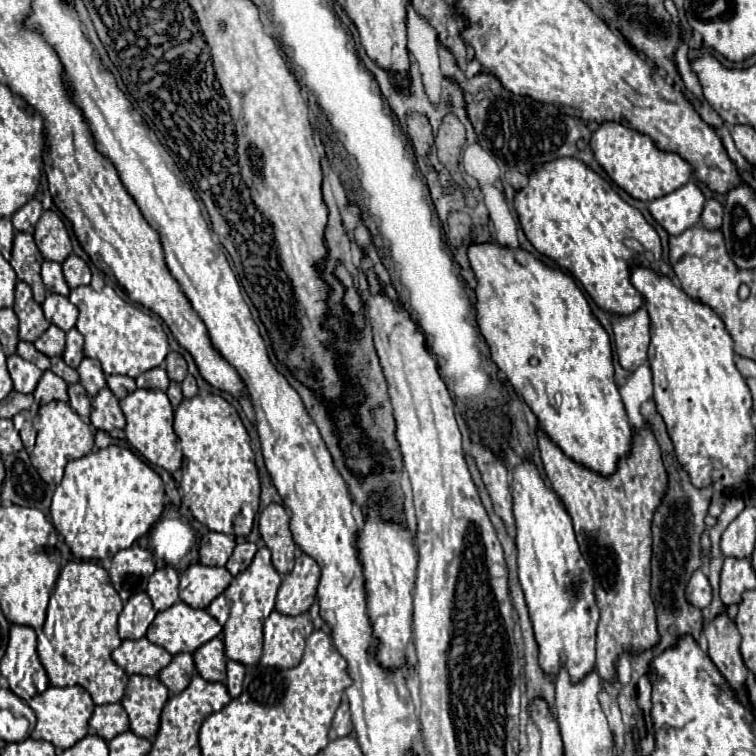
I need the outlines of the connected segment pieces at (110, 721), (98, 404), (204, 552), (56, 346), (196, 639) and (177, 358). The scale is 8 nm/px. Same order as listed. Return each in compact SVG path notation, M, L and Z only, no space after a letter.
M121 703L97 705L93 717L89 719L89 727L95 729L95 733L105 741L111 741L115 735L125 733L129 729L129 719Z
M109 387L99 391L99 395L91 399L91 425L107 433L125 427L125 417L119 407L119 399L115 399Z
M209 531L203 539L201 539L201 547L199 547L199 561L203 565L211 565L211 567L223 567L229 559L229 555L233 553L235 541L231 537L227 537L225 533L215 533Z
M51 325L51 327L35 341L35 347L37 347L37 351L45 353L47 357L63 355L63 351L65 351L65 333L63 333L59 327Z
M179 601L175 605L171 605L165 611L159 611L151 623L151 627L147 629L147 639L163 649L167 649L171 655L177 653L195 653L195 649L199 649L203 643L211 641L213 637L217 637L221 633L221 625L217 623L215 617L211 617L205 609L193 609L187 603Z
M171 351L167 355L167 359L165 359L165 371L167 371L171 381L181 383L185 379L185 375L187 375L187 363L185 363L185 359L179 353Z

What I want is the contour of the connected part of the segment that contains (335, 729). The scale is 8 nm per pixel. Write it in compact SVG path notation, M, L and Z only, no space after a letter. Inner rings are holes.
M343 699L337 713L335 713L329 737L339 739L339 737L345 737L351 733L353 733L353 723L351 723L351 713L349 713L349 703L347 703L347 699Z

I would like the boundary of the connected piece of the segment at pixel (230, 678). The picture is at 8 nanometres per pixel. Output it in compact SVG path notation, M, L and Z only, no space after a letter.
M227 661L227 689L231 697L239 697L241 695L241 685L243 685L243 677L245 677L245 665L239 661Z

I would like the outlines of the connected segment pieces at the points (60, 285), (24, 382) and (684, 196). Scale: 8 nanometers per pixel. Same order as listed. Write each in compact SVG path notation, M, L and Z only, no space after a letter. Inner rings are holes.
M43 261L41 277L43 277L43 283L45 283L45 287L47 287L49 293L69 295L69 287L65 283L65 277L63 277L63 271L61 271L61 263Z
M11 355L7 359L7 367L9 367L9 375L13 379L15 391L19 391L19 393L33 393L33 389L37 387L37 381L43 375L43 371L39 371L39 367L35 367L35 363L25 361L19 355Z
M689 181L681 189L651 201L649 213L669 235L681 235L685 229L699 223L703 205L705 197L701 189Z

